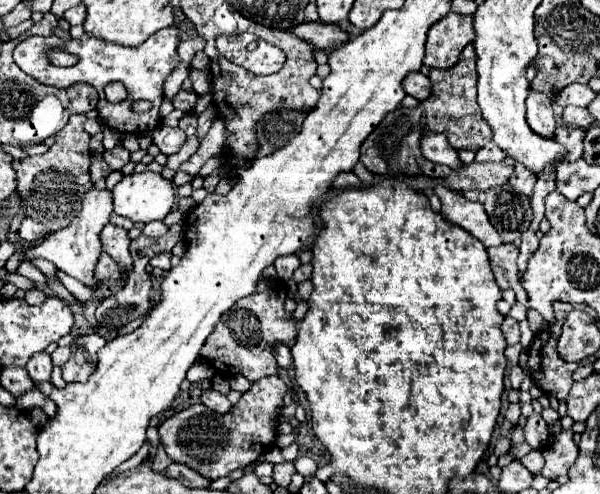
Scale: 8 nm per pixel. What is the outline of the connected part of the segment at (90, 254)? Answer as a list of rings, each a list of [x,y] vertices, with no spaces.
[[[91,186],[85,196],[83,196],[83,208],[81,212],[75,216],[75,220],[59,230],[59,232],[53,232],[43,244],[37,244],[33,246],[31,250],[27,250],[21,258],[21,262],[29,262],[29,260],[35,260],[35,258],[45,258],[45,260],[51,260],[59,270],[63,270],[65,274],[77,278],[81,284],[85,284],[87,288],[91,290],[97,290],[101,286],[99,280],[95,280],[95,264],[101,256],[101,240],[99,240],[99,232],[103,230],[103,226],[109,222],[111,218],[111,212],[113,212],[113,196],[109,190],[99,190],[95,186]]]

